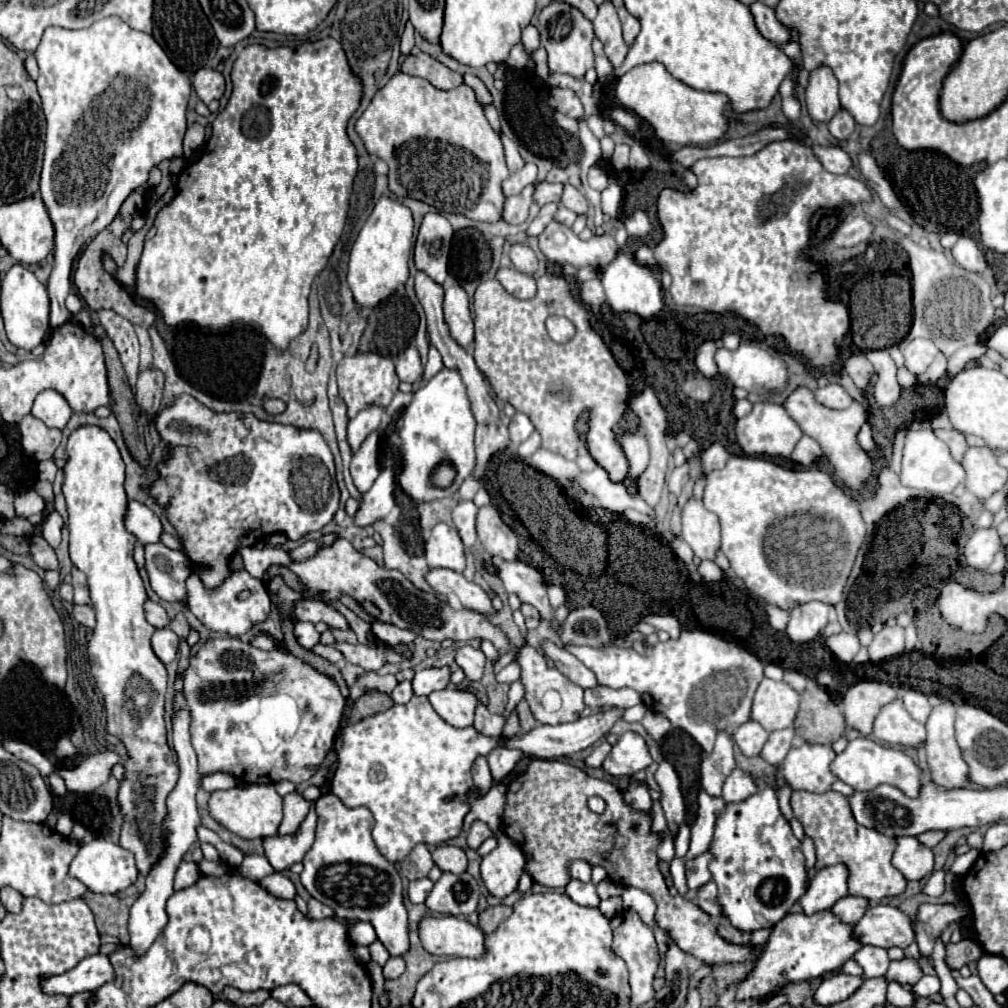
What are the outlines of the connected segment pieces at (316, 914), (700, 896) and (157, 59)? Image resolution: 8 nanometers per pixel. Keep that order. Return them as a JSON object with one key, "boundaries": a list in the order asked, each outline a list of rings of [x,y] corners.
{"boundaries":[[[[318,899],[308,901],[308,917],[324,919],[324,917],[332,917],[332,915],[334,915],[334,911],[330,907],[326,907],[324,903],[320,903]]],[[[708,881],[708,883],[704,883],[700,889],[698,889],[698,893],[696,893],[696,905],[704,911],[704,913],[708,913],[712,919],[718,919],[720,915],[722,915],[722,911],[718,909],[718,903],[716,903],[716,895],[718,895],[718,891],[716,891],[716,885],[714,885],[714,881]]],[[[104,17],[96,23],[92,23],[86,29],[64,29],[64,27],[48,27],[42,35],[42,41],[38,45],[38,49],[34,51],[36,59],[38,59],[38,67],[40,67],[40,75],[38,75],[38,93],[42,97],[42,111],[46,115],[46,151],[44,151],[44,165],[42,165],[42,177],[40,177],[40,195],[48,207],[48,213],[54,221],[54,229],[56,229],[56,247],[54,247],[54,267],[52,273],[48,277],[48,295],[50,295],[50,327],[54,329],[54,325],[62,325],[66,321],[70,321],[70,313],[64,305],[64,299],[68,297],[68,293],[72,291],[72,283],[70,283],[70,275],[72,275],[72,263],[76,259],[76,255],[80,253],[80,249],[92,239],[96,237],[106,225],[110,225],[110,221],[118,215],[120,205],[124,203],[124,199],[136,191],[138,187],[142,187],[148,181],[148,173],[152,167],[156,167],[160,161],[164,159],[174,159],[174,157],[184,157],[182,151],[182,139],[186,133],[186,109],[188,109],[188,97],[190,97],[190,77],[186,77],[186,73],[178,73],[178,69],[174,69],[174,63],[166,57],[164,49],[154,41],[152,35],[142,33],[132,29],[130,25],[126,25],[120,17]]]]}

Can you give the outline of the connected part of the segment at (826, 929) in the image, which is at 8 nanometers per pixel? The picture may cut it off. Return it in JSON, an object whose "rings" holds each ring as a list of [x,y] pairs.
{"rings":[[[830,911],[814,915],[788,913],[778,925],[774,925],[762,953],[750,963],[750,971],[738,979],[736,999],[752,999],[774,993],[782,985],[802,983],[808,979],[822,977],[844,965],[862,945],[852,937],[852,925],[842,925]]]}

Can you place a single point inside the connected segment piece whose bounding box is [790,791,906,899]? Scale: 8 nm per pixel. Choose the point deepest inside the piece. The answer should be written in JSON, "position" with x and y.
{"position":[838,838]}

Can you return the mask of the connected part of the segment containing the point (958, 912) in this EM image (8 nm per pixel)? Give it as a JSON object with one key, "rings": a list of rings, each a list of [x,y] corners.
{"rings":[[[922,903],[916,913],[916,941],[920,947],[920,953],[924,957],[932,955],[936,937],[940,937],[942,929],[950,925],[952,921],[960,921],[968,915],[968,909],[962,903],[956,905],[930,905]]]}

